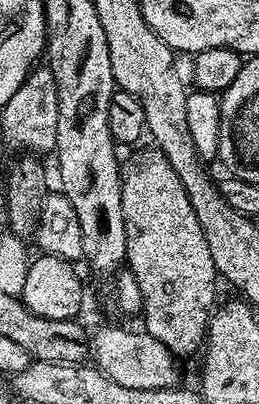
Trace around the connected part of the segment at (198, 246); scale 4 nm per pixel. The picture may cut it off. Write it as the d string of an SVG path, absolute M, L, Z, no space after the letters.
M156 146L148 147L138 147L136 149L138 152L129 161L124 161L121 170L123 222L127 226L127 254L125 255L125 264L128 271L135 274L135 282L139 284L139 290L141 291L140 315L142 317L145 316L145 324L143 324L144 331L149 332L151 338L159 338L159 342L163 342L163 346L167 346L167 350L171 350L174 357L182 358L181 356L189 356L192 352L200 353L202 351L209 331L209 318L215 308L213 299L217 296L219 277L215 262L211 262L211 250L207 250L207 238L203 234L203 226L199 226L199 218L195 218L195 210L191 210L191 198L187 198L187 190L183 190L183 182L179 182L179 174L175 174L175 170L171 170L171 162L167 162L167 158Z

